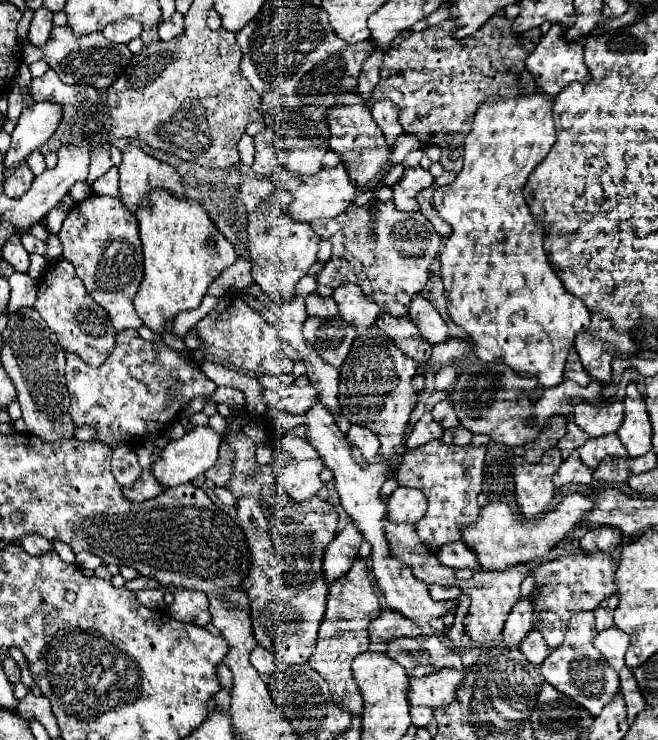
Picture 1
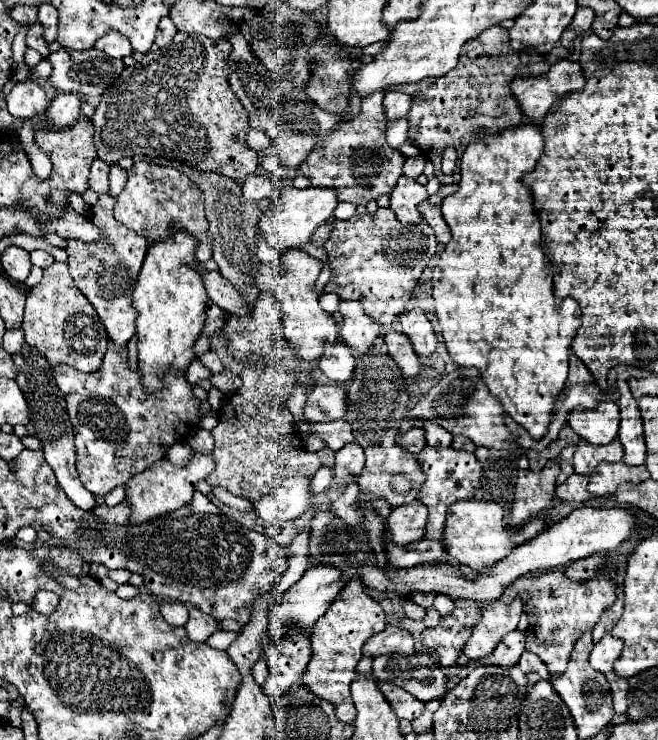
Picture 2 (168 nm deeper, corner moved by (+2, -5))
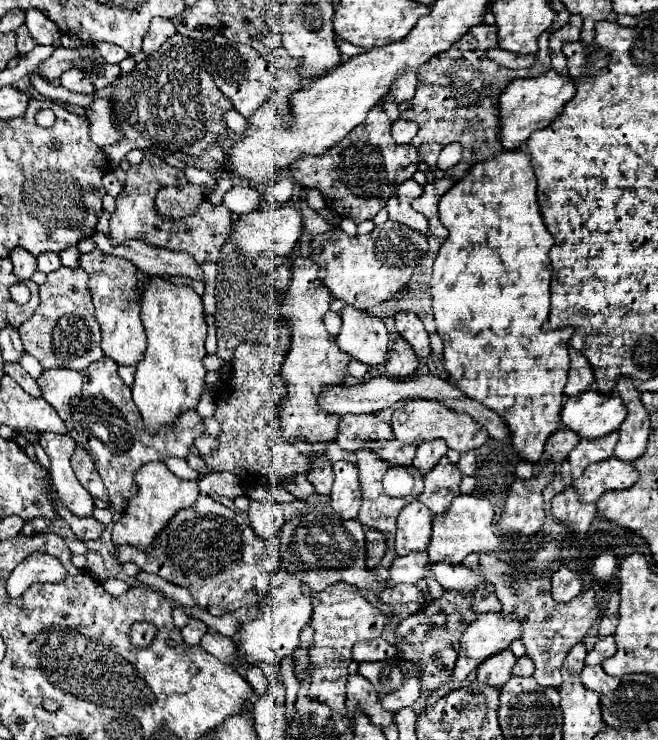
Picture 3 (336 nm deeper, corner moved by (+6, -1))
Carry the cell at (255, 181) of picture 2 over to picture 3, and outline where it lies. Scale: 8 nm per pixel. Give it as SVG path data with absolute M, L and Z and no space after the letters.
M236 185L232 187L222 201L234 215L244 215L260 207L260 191L250 185Z

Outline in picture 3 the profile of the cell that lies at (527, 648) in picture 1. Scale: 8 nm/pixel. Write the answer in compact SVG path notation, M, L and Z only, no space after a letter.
M520 657L514 665L514 675L532 675L534 673L534 665L532 665L532 659L530 657Z

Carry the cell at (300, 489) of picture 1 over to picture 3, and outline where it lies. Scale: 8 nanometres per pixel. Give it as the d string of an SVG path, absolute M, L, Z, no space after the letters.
M252 501L250 503L250 525L254 533L262 539L278 535L284 525L284 509L282 503L266 503L266 501Z

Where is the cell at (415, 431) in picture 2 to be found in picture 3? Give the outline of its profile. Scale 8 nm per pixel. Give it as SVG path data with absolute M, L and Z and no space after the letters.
M380 439L372 449L376 449L376 453L380 453L380 457L390 465L410 465L416 455L416 445L406 445L398 439Z

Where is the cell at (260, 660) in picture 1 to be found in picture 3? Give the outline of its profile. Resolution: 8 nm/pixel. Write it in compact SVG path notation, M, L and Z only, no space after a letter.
M248 667L248 671L246 671L246 681L254 687L254 691L258 693L258 695L262 695L264 691L266 691L266 677L264 677L264 673L262 673L262 669L260 667Z

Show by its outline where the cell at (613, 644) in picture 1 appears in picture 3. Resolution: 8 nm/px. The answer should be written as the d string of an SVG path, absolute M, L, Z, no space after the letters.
M612 635L602 637L594 645L594 649L586 655L586 665L602 665L602 661L608 659L608 657L612 657L614 653L616 653L616 641L614 641L614 637Z

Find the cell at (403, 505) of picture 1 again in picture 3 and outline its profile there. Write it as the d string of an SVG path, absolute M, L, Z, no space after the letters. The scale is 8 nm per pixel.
M412 501L398 515L396 529L396 555L408 555L412 551L426 551L432 533L432 515L420 501Z

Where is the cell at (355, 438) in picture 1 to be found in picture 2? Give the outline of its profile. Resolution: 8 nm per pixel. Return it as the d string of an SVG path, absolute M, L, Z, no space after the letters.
M356 443L346 445L344 449L336 451L336 465L334 477L340 489L346 489L362 471L364 467L364 449Z

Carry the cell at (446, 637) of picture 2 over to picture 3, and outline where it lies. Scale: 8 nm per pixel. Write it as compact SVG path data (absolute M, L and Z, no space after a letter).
M494 585L482 589L480 593L476 593L476 597L460 597L460 593L446 591L440 599L424 604L414 615L410 615L410 619L398 625L396 629L398 659L414 663L418 659L420 663L432 663L432 667L424 667L424 681L422 681L422 691L432 691L450 679L464 629L480 615L490 611L500 613L500 609L502 607L494 595Z

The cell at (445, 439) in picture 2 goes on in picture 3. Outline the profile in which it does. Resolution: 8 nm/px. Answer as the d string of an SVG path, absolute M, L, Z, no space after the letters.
M430 439L430 441L422 441L418 445L418 453L412 461L414 467L420 467L422 473L428 471L440 457L444 457L448 451L448 445L444 439Z

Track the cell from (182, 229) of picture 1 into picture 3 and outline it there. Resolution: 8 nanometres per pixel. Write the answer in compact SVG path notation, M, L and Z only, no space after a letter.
M152 277L144 285L142 295L142 325L148 335L144 357L136 365L132 399L140 409L146 429L156 431L162 425L174 423L176 415L186 409L196 409L204 391L202 359L206 355L206 321L202 297L188 285L174 285L166 277Z

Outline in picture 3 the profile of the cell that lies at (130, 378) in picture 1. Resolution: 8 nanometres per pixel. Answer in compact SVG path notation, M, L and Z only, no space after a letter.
M24 351L20 365L32 377L38 377L36 383L42 391L42 397L58 411L68 433L76 439L76 445L92 453L96 469L110 495L108 507L114 511L124 511L128 497L136 493L132 475L136 469L140 469L140 465L150 461L164 461L166 457L186 457L194 441L204 431L202 417L194 409L188 409L188 413L184 411L180 417L176 417L176 425L148 433L144 419L132 401L130 387L118 377L118 363L110 357L102 357L84 371L72 371L64 367L42 371L42 365L38 365L38 361Z

